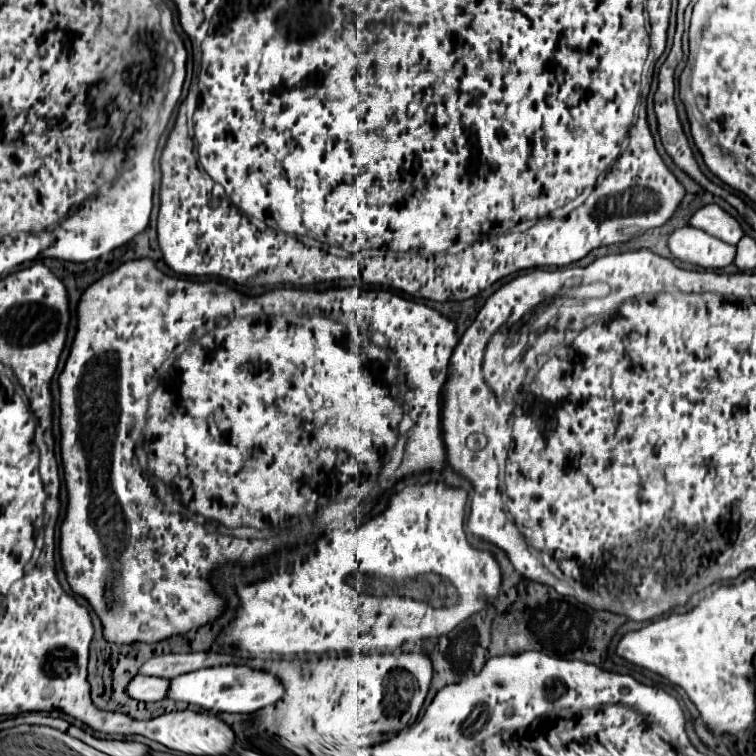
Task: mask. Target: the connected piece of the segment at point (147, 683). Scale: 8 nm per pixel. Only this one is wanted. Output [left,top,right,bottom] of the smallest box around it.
[127,676,169,702]

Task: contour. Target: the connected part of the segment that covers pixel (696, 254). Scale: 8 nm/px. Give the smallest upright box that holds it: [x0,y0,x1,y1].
[667,226,735,270]

